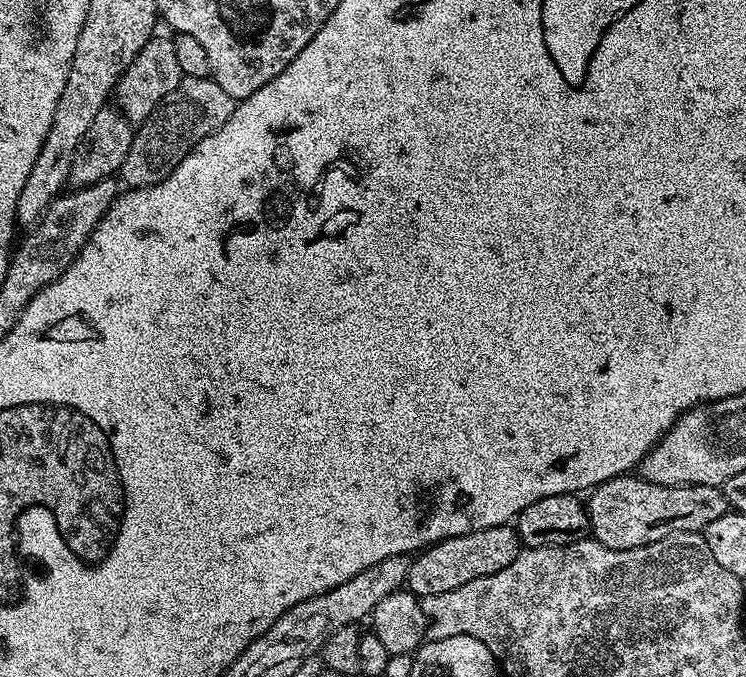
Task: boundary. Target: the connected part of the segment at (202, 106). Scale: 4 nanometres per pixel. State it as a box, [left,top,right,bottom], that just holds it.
[119,76,237,188]

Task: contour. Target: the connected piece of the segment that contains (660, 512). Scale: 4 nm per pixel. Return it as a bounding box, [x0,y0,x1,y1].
[586,474,730,550]

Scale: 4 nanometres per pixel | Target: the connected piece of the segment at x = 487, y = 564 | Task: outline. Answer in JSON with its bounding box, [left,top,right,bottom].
[406,523,521,598]

